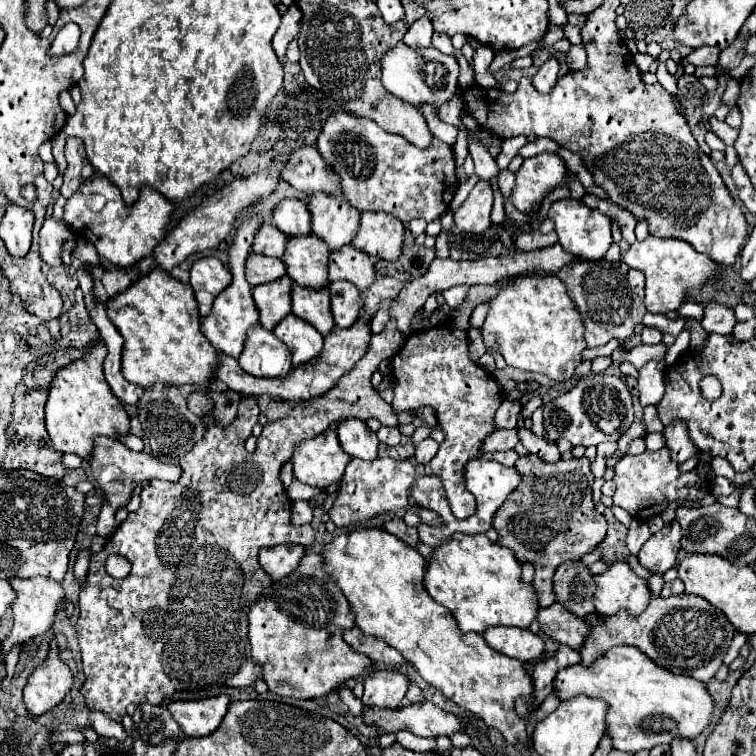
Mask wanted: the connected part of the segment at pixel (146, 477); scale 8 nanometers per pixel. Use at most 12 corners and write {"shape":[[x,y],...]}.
{"shape":[[112,437],[94,439],[90,471],[114,511],[136,485],[176,481],[180,467],[132,451]]}

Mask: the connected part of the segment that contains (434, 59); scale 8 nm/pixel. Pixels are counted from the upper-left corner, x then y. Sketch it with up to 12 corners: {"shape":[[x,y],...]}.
{"shape":[[400,41],[382,57],[382,83],[412,105],[456,93],[458,61]]}

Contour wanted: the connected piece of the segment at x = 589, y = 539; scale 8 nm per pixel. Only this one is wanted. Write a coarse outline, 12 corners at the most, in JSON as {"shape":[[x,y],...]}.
{"shape":[[522,455],[496,511],[498,543],[534,565],[540,607],[556,567],[606,537],[586,457]]}

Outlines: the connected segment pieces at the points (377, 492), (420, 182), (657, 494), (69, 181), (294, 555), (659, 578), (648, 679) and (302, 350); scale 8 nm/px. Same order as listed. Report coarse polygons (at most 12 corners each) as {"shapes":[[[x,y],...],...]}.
{"shapes":[[[350,459],[328,511],[336,527],[406,509],[404,459]],[[334,111],[316,141],[358,211],[438,219],[452,149]],[[668,447],[614,467],[614,505],[634,519],[698,501],[710,483],[682,473]],[[78,137],[66,139],[68,169],[60,195],[70,197],[88,175],[92,163]],[[302,545],[260,549],[260,567],[284,579],[298,567]],[[653,574],[647,580],[651,598],[658,597],[664,585],[663,574]],[[640,649],[560,671],[560,701],[606,701],[612,749],[650,751],[710,725],[700,681]],[[286,315],[272,331],[298,367],[322,349],[322,335],[304,319]]]}

